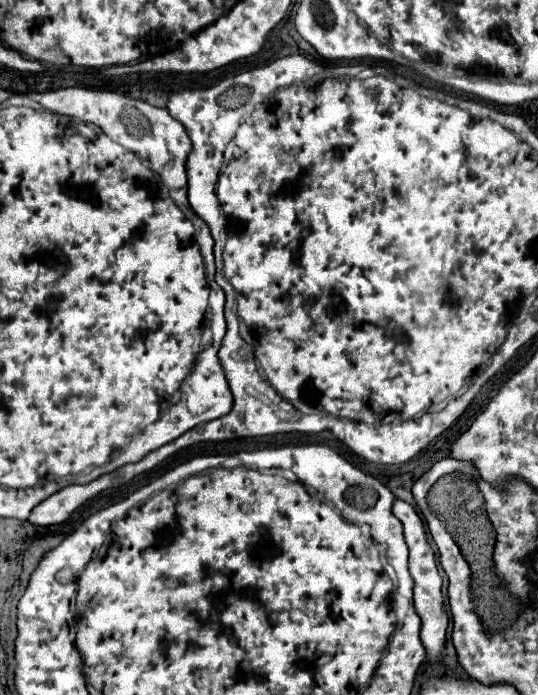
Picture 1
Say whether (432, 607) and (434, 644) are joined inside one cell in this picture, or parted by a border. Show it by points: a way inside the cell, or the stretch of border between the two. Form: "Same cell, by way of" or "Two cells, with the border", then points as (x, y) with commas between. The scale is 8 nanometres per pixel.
Same cell, by way of (432, 626)

